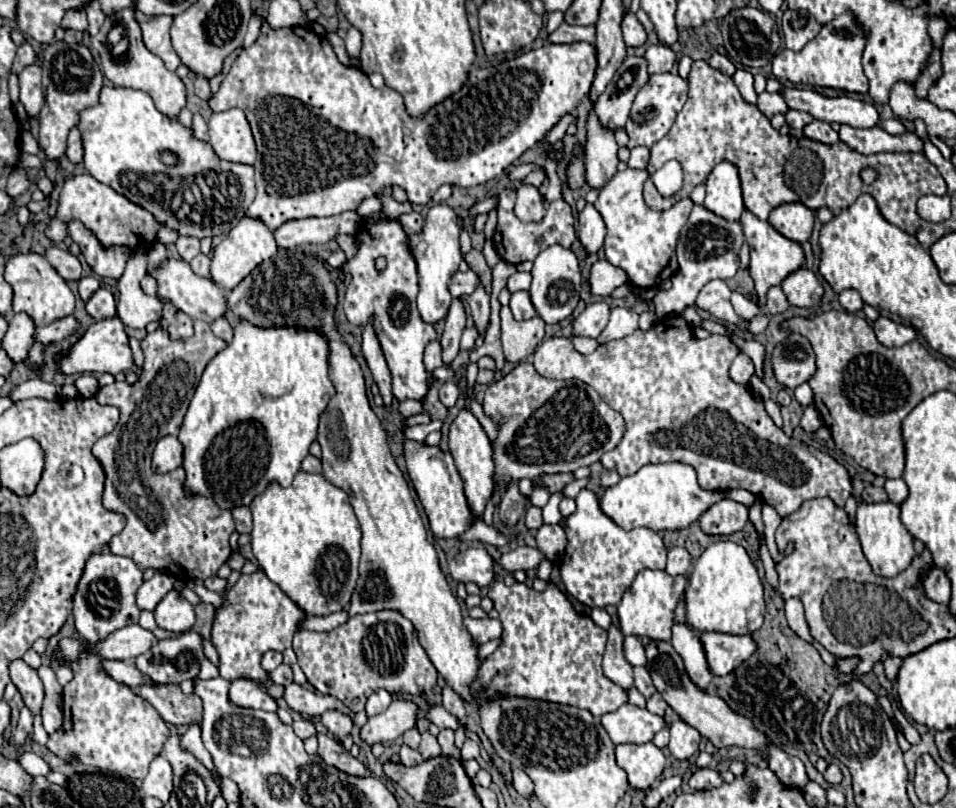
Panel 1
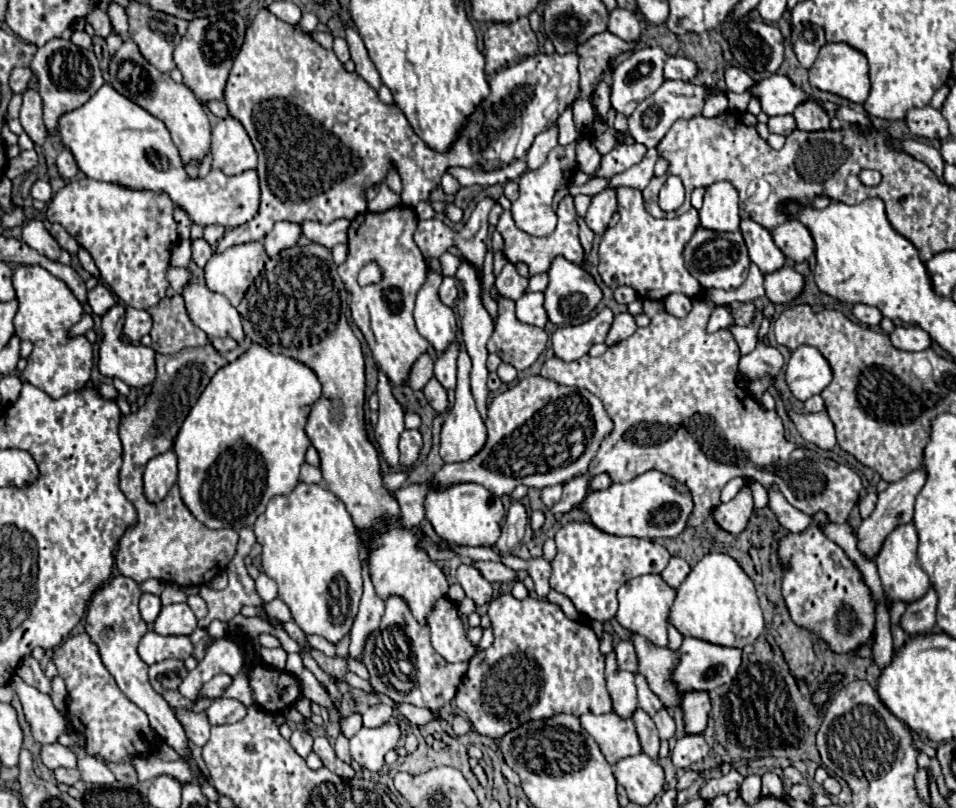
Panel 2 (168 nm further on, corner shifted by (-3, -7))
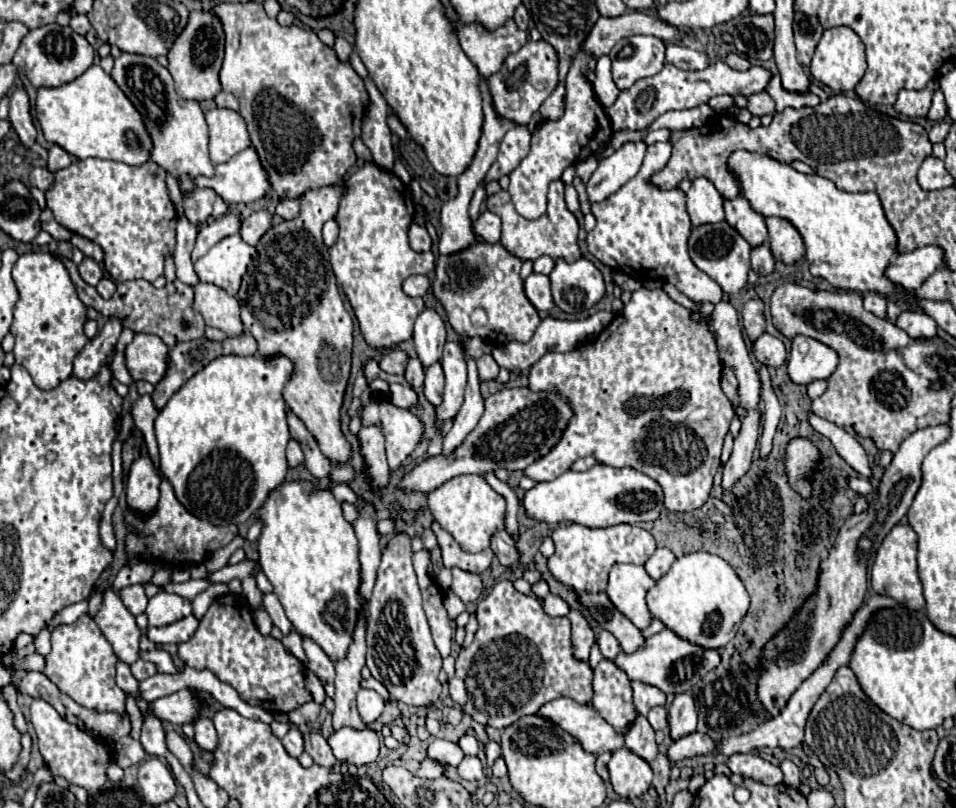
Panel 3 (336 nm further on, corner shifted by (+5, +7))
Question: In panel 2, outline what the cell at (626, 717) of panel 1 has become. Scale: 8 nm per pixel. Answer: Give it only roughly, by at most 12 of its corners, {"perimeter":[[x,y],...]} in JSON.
{"perimeter":[[584,714],[610,764],[642,752],[632,718]]}

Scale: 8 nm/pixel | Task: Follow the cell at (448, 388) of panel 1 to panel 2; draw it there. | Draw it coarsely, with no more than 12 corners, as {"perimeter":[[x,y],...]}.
{"perimeter":[[432,378],[424,396],[436,412],[450,408],[448,390]]}

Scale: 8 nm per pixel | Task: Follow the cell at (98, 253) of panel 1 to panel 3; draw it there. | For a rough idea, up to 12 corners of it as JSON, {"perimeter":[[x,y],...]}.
{"perimeter":[[74,234],[70,242],[102,264],[104,252],[96,242]]}

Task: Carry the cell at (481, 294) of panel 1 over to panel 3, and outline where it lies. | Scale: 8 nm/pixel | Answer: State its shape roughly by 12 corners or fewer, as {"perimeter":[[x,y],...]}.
{"perimeter":[[514,126],[500,144],[486,182],[510,174],[528,156],[528,126]]}

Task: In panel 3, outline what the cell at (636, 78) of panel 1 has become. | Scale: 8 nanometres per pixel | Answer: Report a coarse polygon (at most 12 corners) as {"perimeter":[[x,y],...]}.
{"perimeter":[[652,36],[616,42],[610,52],[616,86],[664,68],[664,42]]}

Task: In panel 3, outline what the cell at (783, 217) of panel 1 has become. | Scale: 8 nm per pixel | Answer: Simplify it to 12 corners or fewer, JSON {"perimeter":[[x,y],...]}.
{"perimeter":[[766,218],[776,260],[794,264],[804,256],[798,230],[784,218]]}

